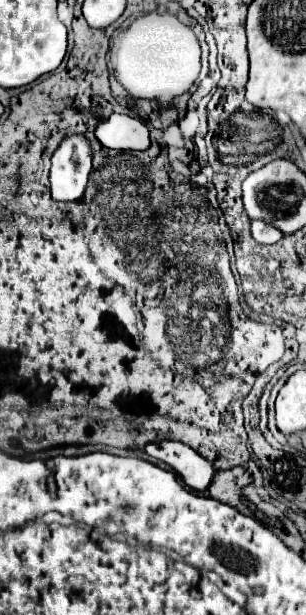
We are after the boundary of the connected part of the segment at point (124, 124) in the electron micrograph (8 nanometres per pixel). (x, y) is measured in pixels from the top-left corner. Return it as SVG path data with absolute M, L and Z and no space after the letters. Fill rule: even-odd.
M113 113L101 121L95 135L103 147L121 151L145 151L149 149L149 129L135 117Z

